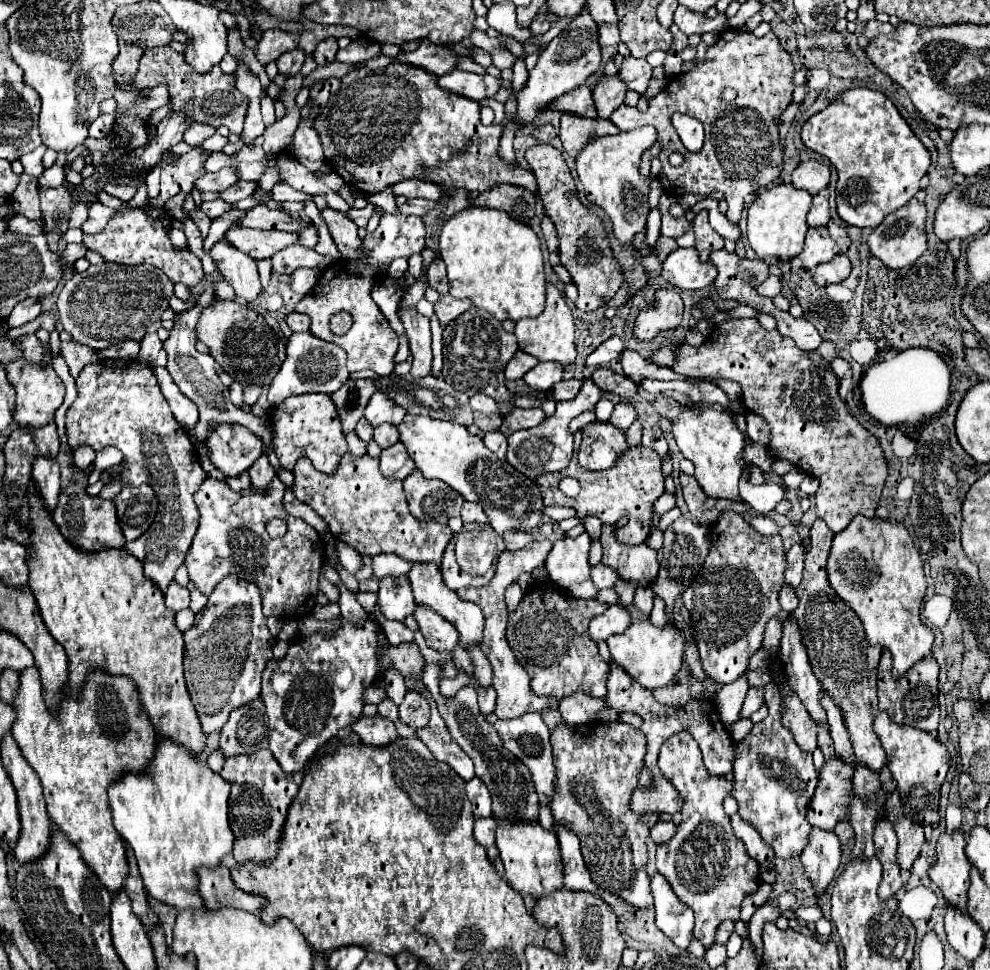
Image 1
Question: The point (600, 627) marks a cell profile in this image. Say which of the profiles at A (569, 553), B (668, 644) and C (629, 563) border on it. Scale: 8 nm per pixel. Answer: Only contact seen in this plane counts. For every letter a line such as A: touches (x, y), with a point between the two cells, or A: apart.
A: apart
B: touches (618, 633)
C: apart

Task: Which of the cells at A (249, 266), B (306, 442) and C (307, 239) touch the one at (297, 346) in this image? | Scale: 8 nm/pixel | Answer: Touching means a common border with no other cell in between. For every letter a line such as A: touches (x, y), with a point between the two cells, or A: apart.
A: apart
B: touches (300, 394)
C: apart

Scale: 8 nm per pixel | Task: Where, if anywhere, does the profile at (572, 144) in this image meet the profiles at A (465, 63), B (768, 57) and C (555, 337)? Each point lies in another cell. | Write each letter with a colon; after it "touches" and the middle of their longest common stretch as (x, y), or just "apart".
A: apart
B: touches (615, 125)
C: apart

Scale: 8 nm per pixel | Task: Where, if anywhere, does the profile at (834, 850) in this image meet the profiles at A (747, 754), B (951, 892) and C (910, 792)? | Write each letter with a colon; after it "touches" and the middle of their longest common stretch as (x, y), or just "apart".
A: touches (807, 841)
B: apart
C: apart

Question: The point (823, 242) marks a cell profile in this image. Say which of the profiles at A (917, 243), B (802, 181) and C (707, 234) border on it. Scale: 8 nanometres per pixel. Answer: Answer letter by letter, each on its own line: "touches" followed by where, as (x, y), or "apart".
A: apart
B: apart
C: apart

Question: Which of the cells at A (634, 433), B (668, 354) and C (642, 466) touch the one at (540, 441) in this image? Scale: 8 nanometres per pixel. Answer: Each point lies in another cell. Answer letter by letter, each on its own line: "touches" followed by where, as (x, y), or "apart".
A: apart
B: apart
C: touches (560, 469)

